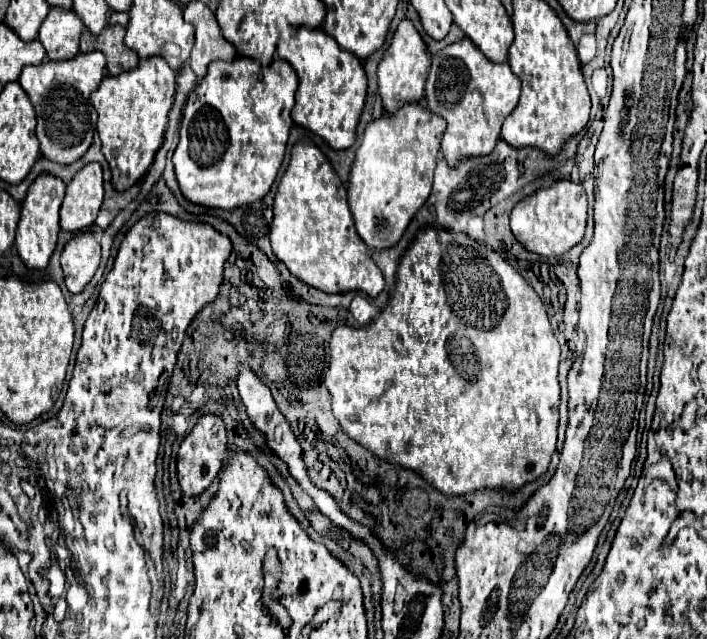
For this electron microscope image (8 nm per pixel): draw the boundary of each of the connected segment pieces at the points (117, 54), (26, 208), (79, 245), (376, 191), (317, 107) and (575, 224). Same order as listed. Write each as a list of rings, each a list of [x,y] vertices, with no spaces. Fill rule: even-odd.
[[[109,24],[101,30],[101,34],[91,34],[89,30],[83,30],[81,34],[81,52],[93,52],[101,50],[107,58],[107,70],[111,76],[117,76],[121,72],[133,70],[139,64],[139,56],[129,50],[123,42],[125,38],[125,26]]]
[[[43,172],[35,178],[35,182],[27,190],[27,198],[21,202],[21,220],[17,224],[15,244],[19,250],[19,258],[25,262],[27,268],[45,268],[59,236],[59,206],[65,196],[65,182],[61,178]]]
[[[91,232],[73,236],[61,252],[61,268],[65,286],[71,294],[79,294],[95,276],[101,260],[101,246]]]
[[[407,102],[395,114],[383,114],[381,118],[371,120],[365,126],[363,142],[357,148],[357,154],[349,172],[347,202],[355,220],[355,228],[361,240],[369,248],[381,250],[381,248],[395,246],[399,238],[403,236],[405,228],[409,226],[411,218],[415,216],[415,212],[423,206],[433,184],[433,170],[439,158],[439,144],[441,144],[443,130],[445,130],[445,120],[439,114],[433,114],[431,110],[413,102]]]
[[[299,26],[285,42],[277,44],[277,54],[291,62],[299,76],[299,88],[295,94],[293,120],[311,132],[319,134],[333,150],[345,150],[355,142],[355,126],[363,110],[367,94],[367,76],[363,62],[337,46],[337,42],[321,28]]]
[[[559,178],[547,188],[523,198],[511,210],[511,230],[515,238],[531,252],[541,256],[561,256],[581,242],[587,222],[587,194],[579,182]]]

